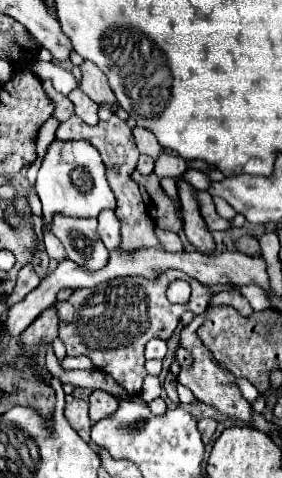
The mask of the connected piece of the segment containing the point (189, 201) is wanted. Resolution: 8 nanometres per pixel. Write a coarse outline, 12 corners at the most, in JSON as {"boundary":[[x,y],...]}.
{"boundary":[[178,181],[182,221],[188,241],[200,253],[216,249],[196,209],[194,187]]}

